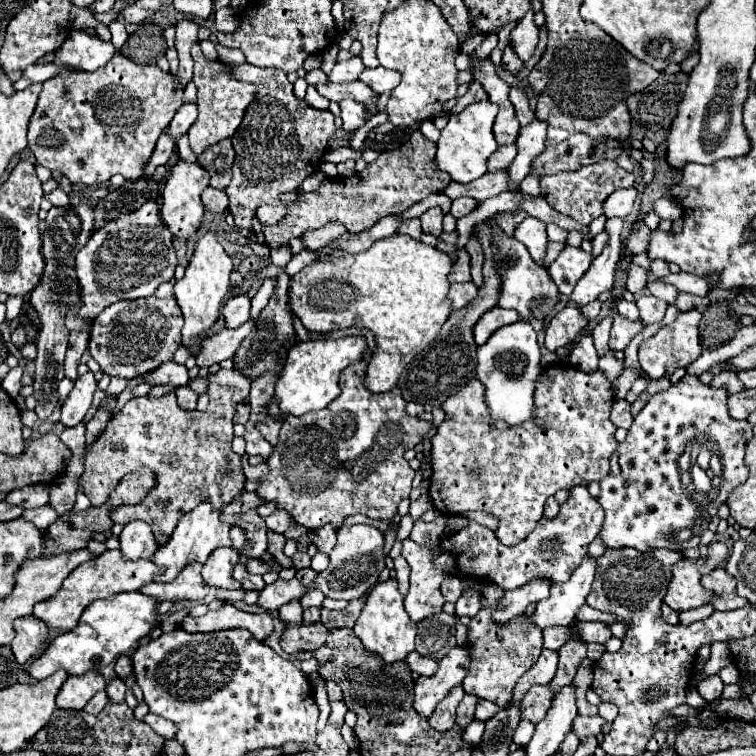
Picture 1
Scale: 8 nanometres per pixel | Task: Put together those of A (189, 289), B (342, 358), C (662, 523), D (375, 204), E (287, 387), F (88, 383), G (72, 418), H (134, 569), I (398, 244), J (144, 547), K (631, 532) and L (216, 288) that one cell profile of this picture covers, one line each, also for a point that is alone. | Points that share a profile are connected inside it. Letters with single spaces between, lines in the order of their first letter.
A L
B E
C K
D
F G
H
I
J

